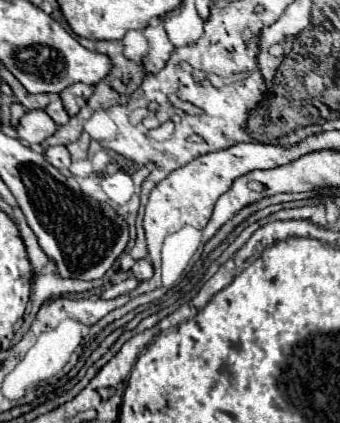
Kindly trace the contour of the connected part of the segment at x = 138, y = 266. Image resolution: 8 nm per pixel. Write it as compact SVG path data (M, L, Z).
M145 258L145 260L137 260L135 266L131 268L131 272L133 272L133 276L135 276L139 282L149 280L149 278L153 276L153 264L149 264L147 258Z

